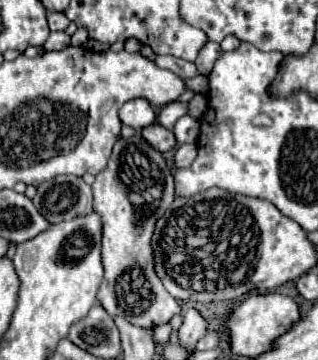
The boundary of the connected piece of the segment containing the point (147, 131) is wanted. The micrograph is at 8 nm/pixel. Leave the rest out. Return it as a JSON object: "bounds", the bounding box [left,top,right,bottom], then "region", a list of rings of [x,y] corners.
{"bounds":[142,124,176,154],"region":[[[160,124],[146,126],[146,128],[142,130],[142,138],[144,138],[154,150],[158,150],[158,152],[162,152],[162,154],[174,150],[174,146],[176,146],[176,138],[174,138],[172,130],[168,130],[168,128],[160,126]]]}

